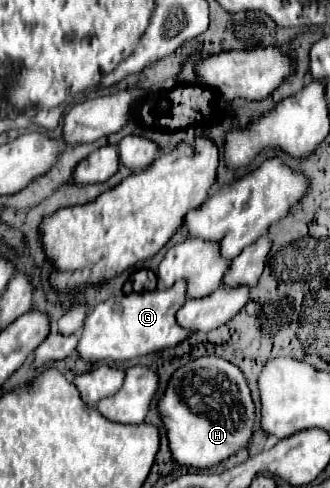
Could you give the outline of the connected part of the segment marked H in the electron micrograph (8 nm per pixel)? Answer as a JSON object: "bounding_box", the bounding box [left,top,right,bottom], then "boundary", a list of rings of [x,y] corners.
{"bounding_box":[158,357,256,469],"boundary":[[[200,357],[178,369],[158,403],[168,429],[170,451],[180,465],[208,469],[246,449],[254,433],[256,405],[240,367],[220,357]]]}

